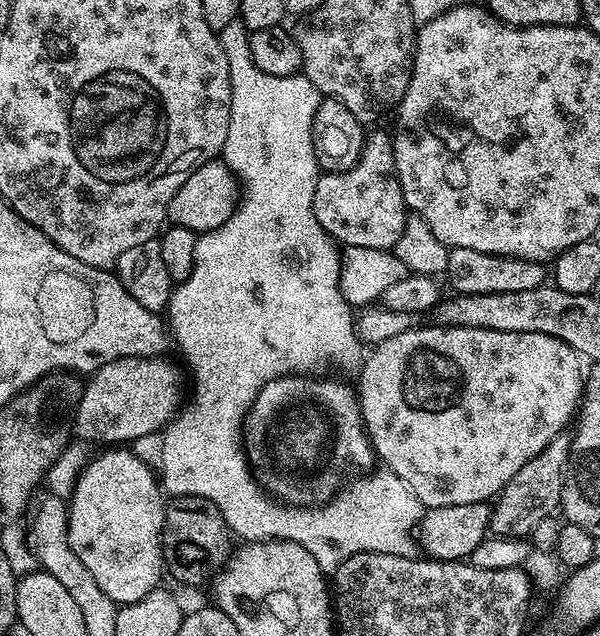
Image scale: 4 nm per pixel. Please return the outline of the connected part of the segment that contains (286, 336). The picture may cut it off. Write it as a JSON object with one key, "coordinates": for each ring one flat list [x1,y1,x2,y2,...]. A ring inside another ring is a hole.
{"coordinates":[[239,18,233,20,231,26,227,26,219,35,223,46,223,54,227,54,227,70,231,74,231,126,227,130,223,159,227,167,237,175,240,187,243,189,243,195,240,197,237,208,231,214,231,218,227,222,223,222,223,226,198,235,197,245,195,246,195,266,189,277,180,281,174,287,173,296,169,300,167,327,176,347,177,344,181,347,182,354,185,355,186,360,193,367,193,380,197,383,197,394,194,396,189,409,187,409,187,406,180,415,170,420,161,432,163,462,159,465,159,483,170,497,198,496,215,502,215,506,219,506,219,510,227,522,230,533,237,538,242,536,240,538,242,541,290,540,291,542,299,542,299,546,303,546,303,550,307,550,307,554,311,554,311,558,315,558,315,562,319,562,322,570,336,570,343,562,347,562,347,558,364,552,413,556,415,552,415,533,421,522,423,506,419,502,415,490,411,490,411,486,407,486,407,482,403,482,403,478,399,478,399,474,395,474,383,466,378,469,379,472,374,471,369,474,374,474,374,476,369,476,366,480,355,481,350,486,349,492,338,491,327,504,290,506,270,499,261,485,258,484,257,477,254,476,253,469,249,466,249,457,245,455,243,429,245,427,245,417,249,414,249,407,255,402,259,392,269,382,280,376,303,373,315,374,318,373,316,371,321,366,321,360,343,359,345,352,351,351,353,344,355,345,355,312,341,293,341,252,333,237,327,234,327,230,323,230,323,226,319,226,319,218,315,218,315,210,313,209,319,175,315,146,313,145,313,119,315,118,315,110,320,106,323,97,320,92,315,90,315,86,311,86,311,82,303,74,295,76,263,74,263,70,259,70,259,66,255,66,255,62,251,58,251,46,249,45,251,33]]}

